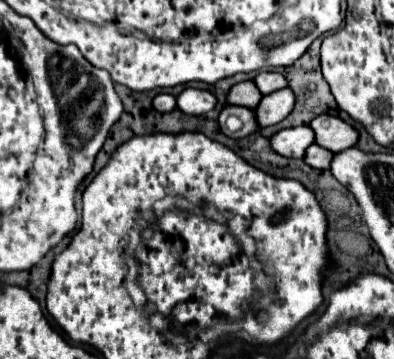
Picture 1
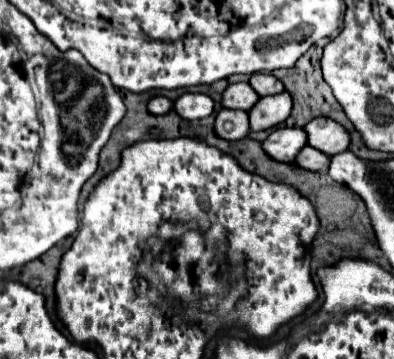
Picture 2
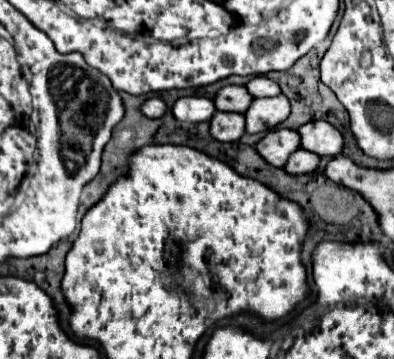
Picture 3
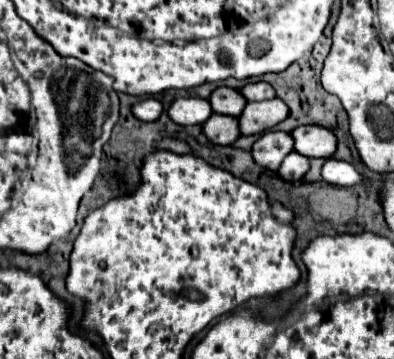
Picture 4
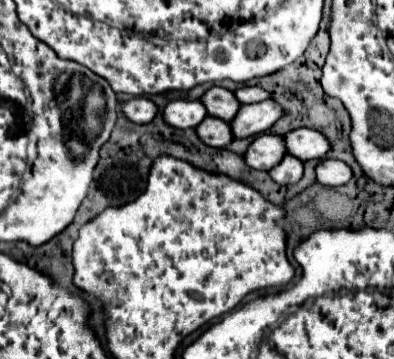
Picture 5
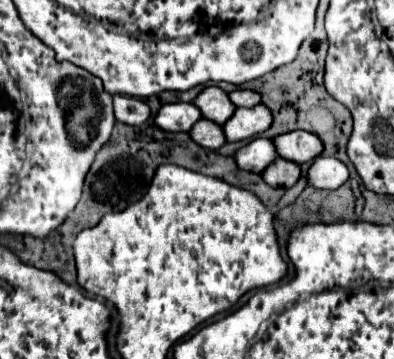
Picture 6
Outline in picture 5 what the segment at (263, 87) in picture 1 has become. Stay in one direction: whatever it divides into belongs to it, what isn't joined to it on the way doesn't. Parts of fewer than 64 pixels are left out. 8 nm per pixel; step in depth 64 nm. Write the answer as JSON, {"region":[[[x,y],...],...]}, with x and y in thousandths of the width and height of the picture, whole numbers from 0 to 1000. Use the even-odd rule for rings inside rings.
{"region":[[[619,240],[609,251],[594,256],[599,273],[614,284],[614,290],[640,290],[640,284],[665,284],[675,273],[685,273],[685,256],[660,245],[660,240]]]}

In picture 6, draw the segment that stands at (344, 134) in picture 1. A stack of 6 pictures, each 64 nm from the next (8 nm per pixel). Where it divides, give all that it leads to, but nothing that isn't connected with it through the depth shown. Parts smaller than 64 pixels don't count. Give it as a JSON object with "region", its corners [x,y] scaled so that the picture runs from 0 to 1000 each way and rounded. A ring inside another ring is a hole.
{"region":[[[746,362],[746,368],[726,368],[695,384],[695,401],[711,423],[711,440],[741,446],[751,457],[777,457],[797,440],[807,440],[822,418],[817,390],[777,362]]]}

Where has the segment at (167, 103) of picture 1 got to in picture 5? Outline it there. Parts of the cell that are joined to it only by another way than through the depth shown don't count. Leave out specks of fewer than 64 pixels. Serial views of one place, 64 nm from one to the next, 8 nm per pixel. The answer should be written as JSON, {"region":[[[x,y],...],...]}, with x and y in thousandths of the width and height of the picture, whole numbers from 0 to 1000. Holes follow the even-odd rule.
{"region":[[[340,273],[340,279],[325,279],[325,284],[305,290],[305,312],[345,345],[376,345],[376,340],[391,334],[401,301],[376,273]]]}

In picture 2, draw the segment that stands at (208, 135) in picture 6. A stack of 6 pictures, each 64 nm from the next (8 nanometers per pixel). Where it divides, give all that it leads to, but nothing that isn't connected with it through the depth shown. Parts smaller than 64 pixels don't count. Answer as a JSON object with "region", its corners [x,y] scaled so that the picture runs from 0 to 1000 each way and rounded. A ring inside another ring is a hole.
{"region":[[[563,301],[548,323],[548,351],[543,351],[548,373],[558,384],[574,384],[574,390],[609,390],[609,384],[624,384],[629,368],[635,368],[635,334],[629,334],[629,312],[619,306],[579,306],[579,301]],[[574,334],[589,334],[594,340],[594,362],[569,362],[569,340]]]}

